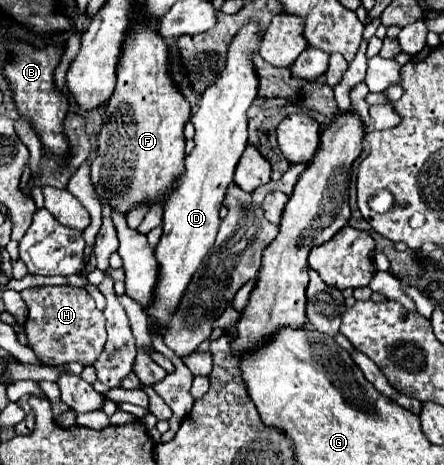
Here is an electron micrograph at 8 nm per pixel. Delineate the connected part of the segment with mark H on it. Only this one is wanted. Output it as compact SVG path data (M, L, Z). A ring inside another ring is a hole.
M32 287L24 289L22 299L28 305L28 319L24 331L30 341L30 349L44 365L66 365L80 361L82 365L92 365L102 353L106 343L104 315L96 309L94 299L86 289L80 287Z

